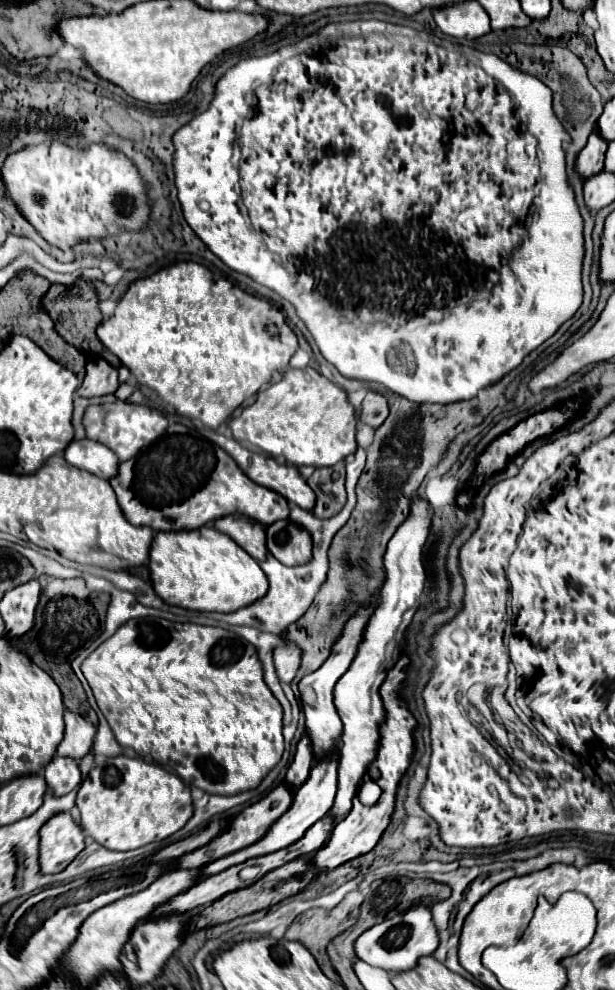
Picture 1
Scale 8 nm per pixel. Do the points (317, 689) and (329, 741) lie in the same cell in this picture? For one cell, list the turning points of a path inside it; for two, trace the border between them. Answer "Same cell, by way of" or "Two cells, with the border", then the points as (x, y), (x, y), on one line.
Same cell, by way of (319, 694)

